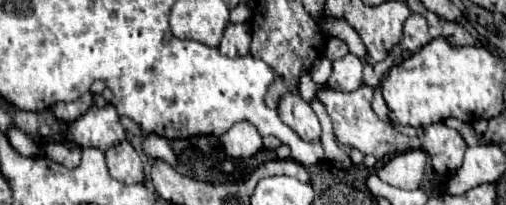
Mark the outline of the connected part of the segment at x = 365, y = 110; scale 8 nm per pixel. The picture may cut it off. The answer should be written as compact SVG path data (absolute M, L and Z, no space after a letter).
M361 85L353 93L323 89L317 93L317 97L327 107L327 113L333 121L333 131L335 131L335 137L339 143L343 143L347 147L355 147L363 155L373 155L377 159L381 159L387 153L403 153L403 151L417 149L417 137L407 137L407 135L399 133L391 123L385 123L383 119L379 119L375 115L375 111L371 107L373 89L369 85Z

